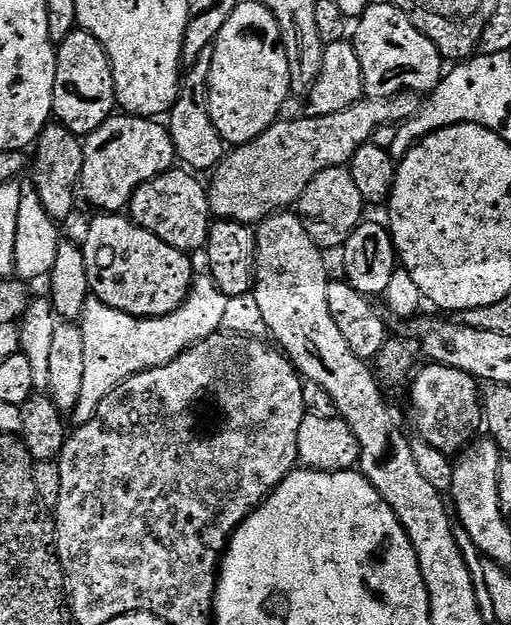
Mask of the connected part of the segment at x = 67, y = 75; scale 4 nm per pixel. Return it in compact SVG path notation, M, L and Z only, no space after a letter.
M75 29L56 47L56 76L52 102L55 122L61 123L76 135L87 137L107 119L111 119L117 107L112 66L104 46L90 32Z

